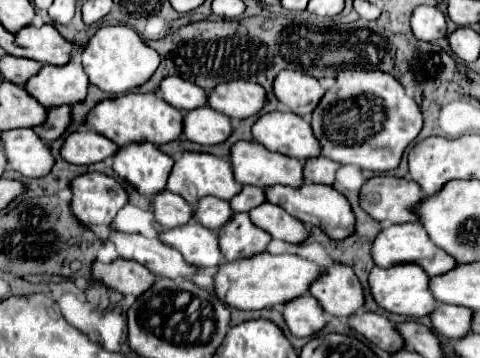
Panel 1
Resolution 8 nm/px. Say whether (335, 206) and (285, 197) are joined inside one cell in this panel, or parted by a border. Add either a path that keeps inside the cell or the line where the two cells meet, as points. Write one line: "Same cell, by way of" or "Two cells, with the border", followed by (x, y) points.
Same cell, by way of (310, 204)

